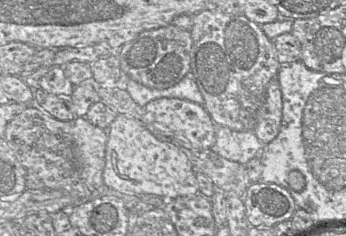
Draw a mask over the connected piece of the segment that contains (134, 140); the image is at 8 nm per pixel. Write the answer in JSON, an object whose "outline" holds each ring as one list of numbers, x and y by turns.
{"outline":[[117,115,108,128,105,152,104,184,117,191,136,195,158,195,175,199,199,193,195,170,186,155,173,144,156,138,136,119]]}

